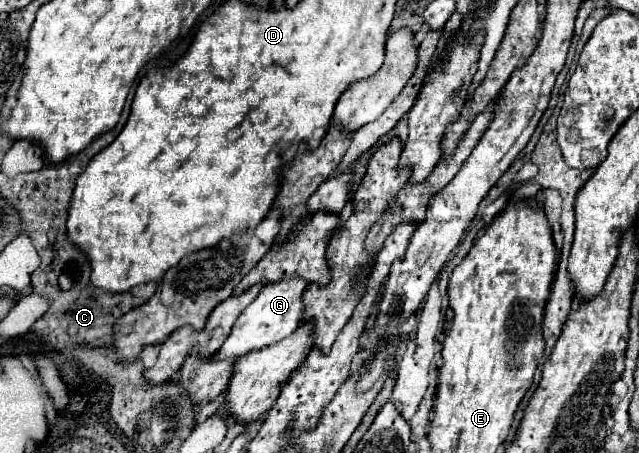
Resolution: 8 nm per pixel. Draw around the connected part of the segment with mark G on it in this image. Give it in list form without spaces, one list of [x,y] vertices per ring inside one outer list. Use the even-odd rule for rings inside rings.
[[[302,276],[284,278],[282,282],[274,282],[274,284],[264,286],[260,290],[258,298],[238,316],[230,336],[226,338],[222,348],[216,352],[216,358],[222,360],[222,358],[242,356],[242,354],[248,354],[250,350],[258,350],[262,346],[268,346],[270,342],[278,342],[278,340],[290,336],[304,320],[302,294],[304,294],[306,286],[308,286],[308,280]]]

